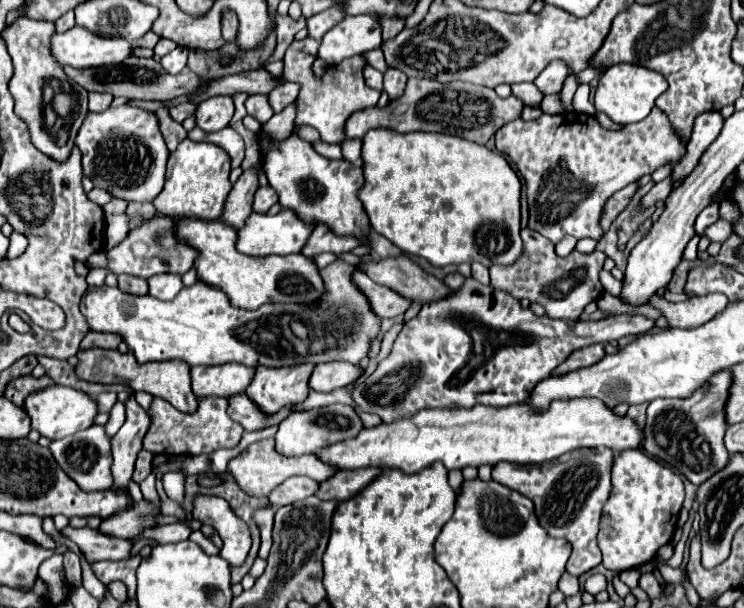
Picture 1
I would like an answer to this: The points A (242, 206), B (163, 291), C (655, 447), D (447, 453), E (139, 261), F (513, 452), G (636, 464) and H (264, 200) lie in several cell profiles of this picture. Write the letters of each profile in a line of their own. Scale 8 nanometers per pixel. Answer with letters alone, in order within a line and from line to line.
A
B
C
D F
E
G
H

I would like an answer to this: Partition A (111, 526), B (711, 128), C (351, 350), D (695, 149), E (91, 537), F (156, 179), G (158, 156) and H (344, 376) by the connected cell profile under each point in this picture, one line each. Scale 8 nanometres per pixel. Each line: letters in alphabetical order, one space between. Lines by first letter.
A
B D
C
E
F G
H

